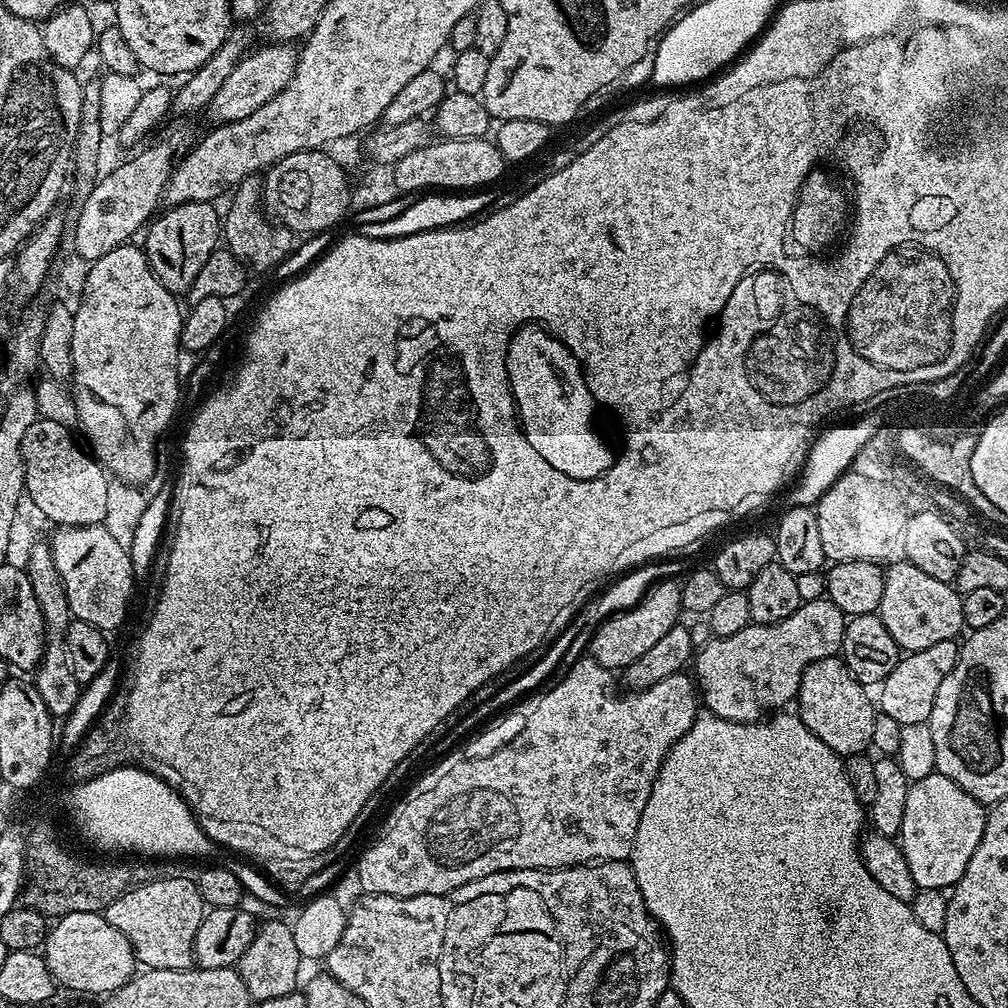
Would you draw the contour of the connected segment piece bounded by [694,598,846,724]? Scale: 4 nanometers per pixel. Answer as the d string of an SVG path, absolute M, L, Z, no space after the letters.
M825 598L803 602L794 614L773 624L751 622L729 637L709 639L694 656L694 680L702 693L703 707L705 704L718 718L743 724L779 713L795 701L806 666L840 652L845 623L844 612Z

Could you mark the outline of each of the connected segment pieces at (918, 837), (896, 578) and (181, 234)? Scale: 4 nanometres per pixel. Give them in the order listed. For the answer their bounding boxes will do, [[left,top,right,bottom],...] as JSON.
[[898,771,985,890],[878,559,966,654],[142,202,222,294]]

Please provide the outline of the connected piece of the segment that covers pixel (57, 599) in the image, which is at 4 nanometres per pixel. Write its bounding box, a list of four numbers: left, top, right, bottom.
[26,542,81,718]

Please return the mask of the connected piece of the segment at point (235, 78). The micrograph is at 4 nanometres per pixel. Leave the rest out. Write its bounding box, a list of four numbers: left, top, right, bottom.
[206,42,297,125]

